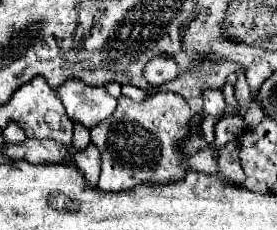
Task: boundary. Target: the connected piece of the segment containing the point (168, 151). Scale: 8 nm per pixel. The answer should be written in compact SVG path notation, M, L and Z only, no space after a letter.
M155 93L153 97L147 97L143 103L135 103L127 97L121 97L115 113L109 119L105 119L105 123L91 127L91 143L101 153L101 177L97 187L101 191L125 191L143 183L159 185L185 179L189 171L189 157L179 149L179 145L185 137L191 135L191 117L193 115L187 101L177 93Z

